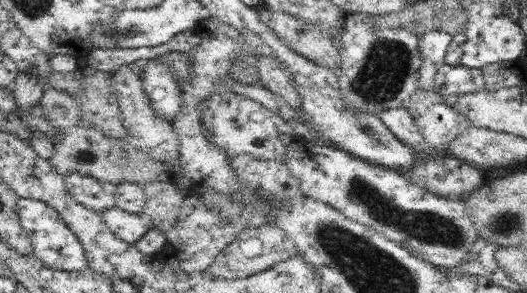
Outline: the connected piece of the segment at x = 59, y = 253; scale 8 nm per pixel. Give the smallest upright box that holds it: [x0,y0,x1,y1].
[16,197,89,272]

